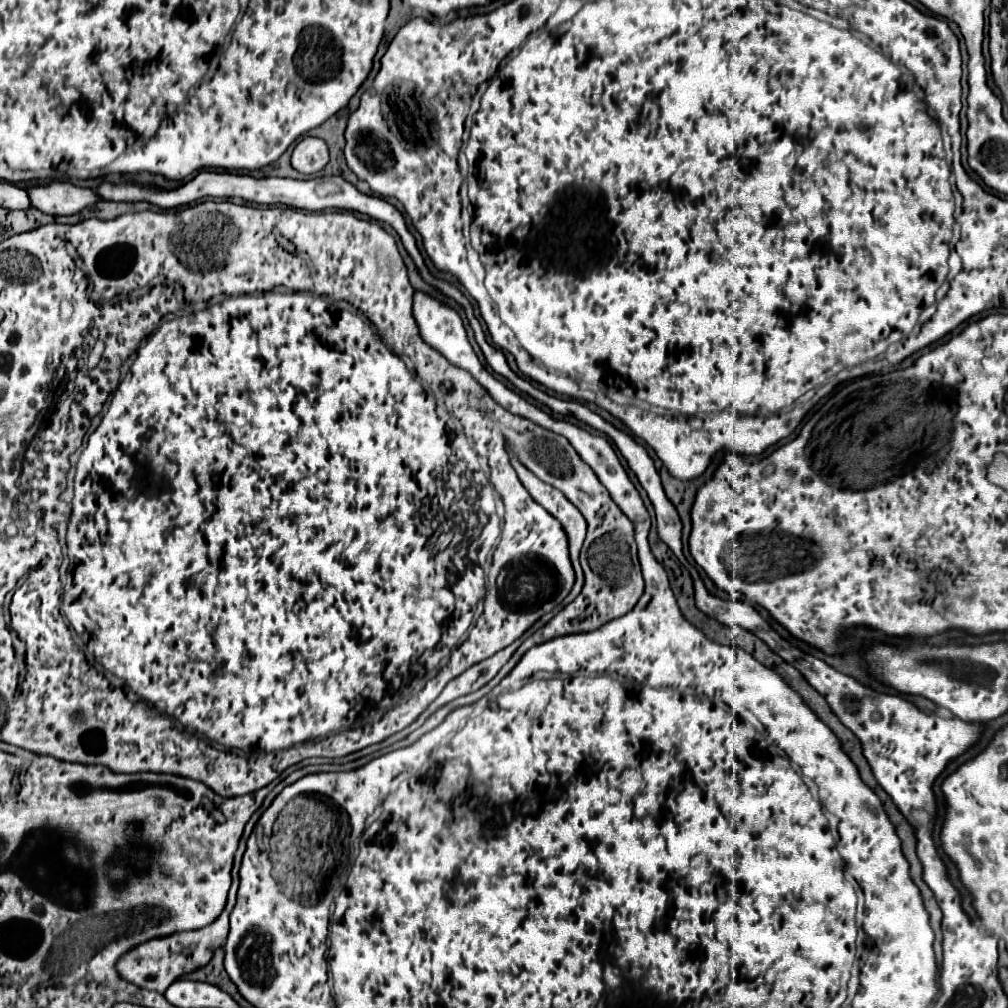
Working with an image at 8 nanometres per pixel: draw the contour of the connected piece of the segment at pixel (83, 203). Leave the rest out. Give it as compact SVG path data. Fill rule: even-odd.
M53 181L47 187L31 187L27 191L33 199L33 207L49 215L75 215L85 207L93 207L101 199L97 191L77 187L69 181Z

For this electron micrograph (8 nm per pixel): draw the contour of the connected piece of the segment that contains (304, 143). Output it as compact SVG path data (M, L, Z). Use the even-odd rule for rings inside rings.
M305 137L293 149L291 165L303 175L315 175L329 163L329 149L323 139Z

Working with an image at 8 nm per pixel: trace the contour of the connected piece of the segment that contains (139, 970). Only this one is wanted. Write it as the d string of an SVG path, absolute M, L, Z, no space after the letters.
M229 905L225 907L225 911L207 927L201 927L197 931L183 931L183 933L171 933L167 937L153 937L133 949L129 949L127 953L123 953L117 959L117 973L121 975L121 979L149 989L149 991L157 991L163 993L179 975L195 971L203 965L209 963L213 951L217 947L223 945L227 933L229 933Z

